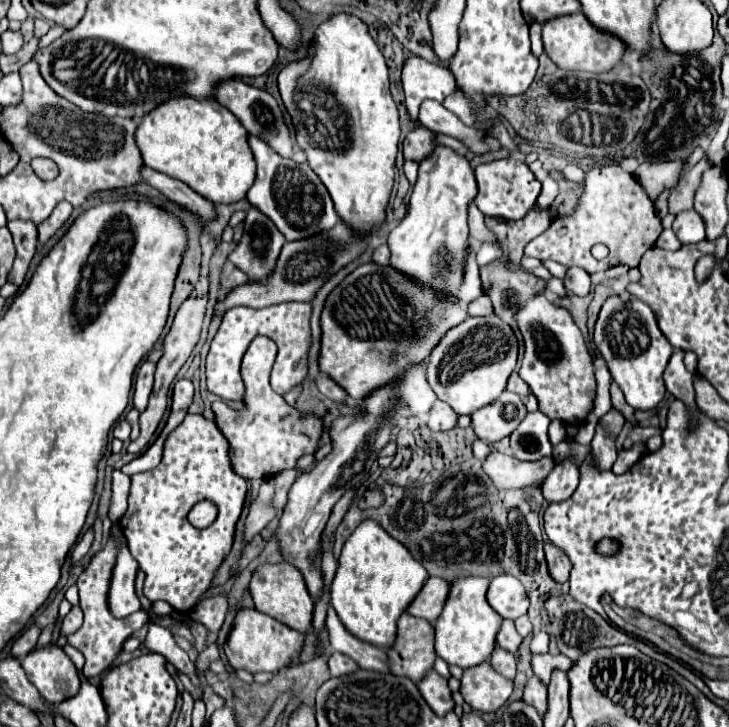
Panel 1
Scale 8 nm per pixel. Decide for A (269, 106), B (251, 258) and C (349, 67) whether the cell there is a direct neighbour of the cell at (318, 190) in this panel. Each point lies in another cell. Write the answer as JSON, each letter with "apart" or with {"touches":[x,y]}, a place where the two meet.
{"A":{"touches":[269,145]},"B":{"touches":[272,220]},"C":{"touches":[325,187]}}

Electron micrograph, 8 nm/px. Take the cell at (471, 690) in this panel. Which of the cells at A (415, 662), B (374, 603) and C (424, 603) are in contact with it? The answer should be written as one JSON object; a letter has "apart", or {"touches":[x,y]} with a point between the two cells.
{"A":"apart","B":"apart","C":"apart"}

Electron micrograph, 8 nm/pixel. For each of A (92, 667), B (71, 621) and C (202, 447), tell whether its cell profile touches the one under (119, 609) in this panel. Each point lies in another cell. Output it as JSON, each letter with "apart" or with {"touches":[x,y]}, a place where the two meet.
{"A":{"touches":[108,589]},"B":"apart","C":{"touches":[131,553]}}

